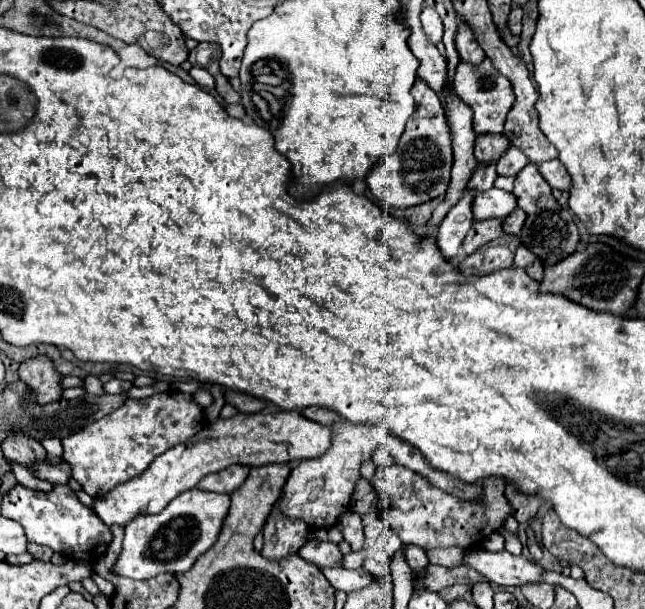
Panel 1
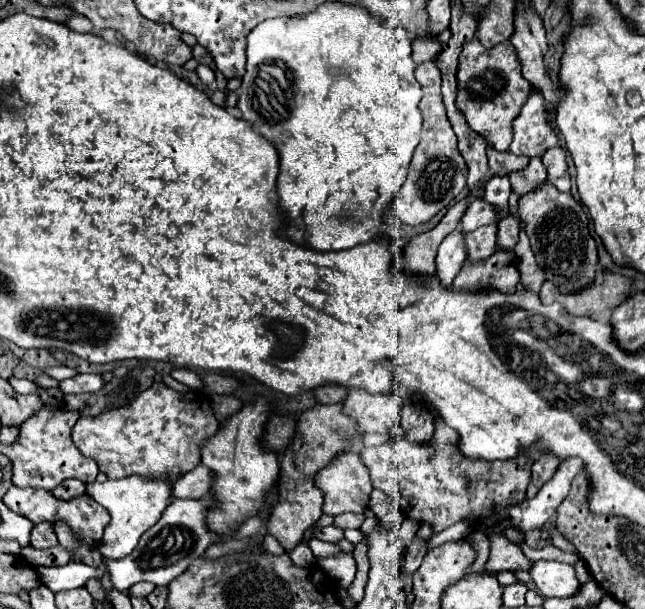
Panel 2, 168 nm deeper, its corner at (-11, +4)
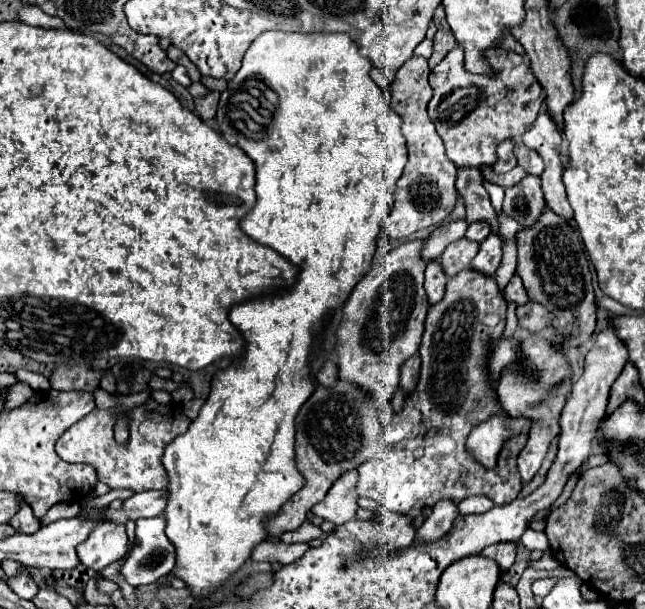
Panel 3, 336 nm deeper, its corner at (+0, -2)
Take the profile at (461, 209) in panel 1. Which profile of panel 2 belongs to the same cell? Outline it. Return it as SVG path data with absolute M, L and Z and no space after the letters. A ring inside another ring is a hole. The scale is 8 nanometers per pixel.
M454 230L444 238L436 256L436 276L440 284L444 284L444 288L452 286L452 280L460 272L464 262L466 262L464 234L460 230Z

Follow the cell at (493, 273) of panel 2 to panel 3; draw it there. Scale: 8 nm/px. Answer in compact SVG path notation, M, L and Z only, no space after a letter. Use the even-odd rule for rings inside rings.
M467 268L449 278L443 300L427 312L419 348L421 376L417 390L403 404L403 410L395 414L393 422L383 428L375 454L357 468L359 496L393 498L393 502L399 502L393 508L411 518L419 516L423 508L433 508L439 500L459 504L471 494L481 494L493 500L495 506L503 506L519 496L523 480L517 470L517 454L525 446L527 434L509 438L493 470L485 470L465 450L465 438L473 422L483 422L489 414L505 414L499 408L497 396L485 390L485 378L481 378L485 338L499 338L503 334L505 310L507 302L493 276ZM489 314L499 316L497 326L483 322Z

